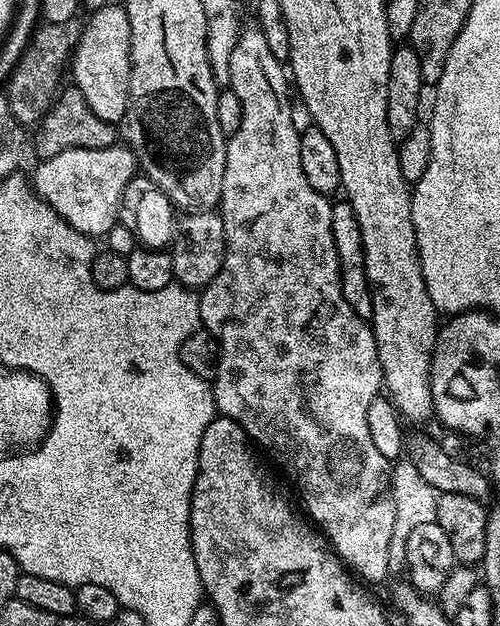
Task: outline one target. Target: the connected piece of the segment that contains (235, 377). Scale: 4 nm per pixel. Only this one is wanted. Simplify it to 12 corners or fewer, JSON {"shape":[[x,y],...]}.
{"shape":[[231,51],[218,415],[390,577],[373,327],[343,300],[286,67]]}

